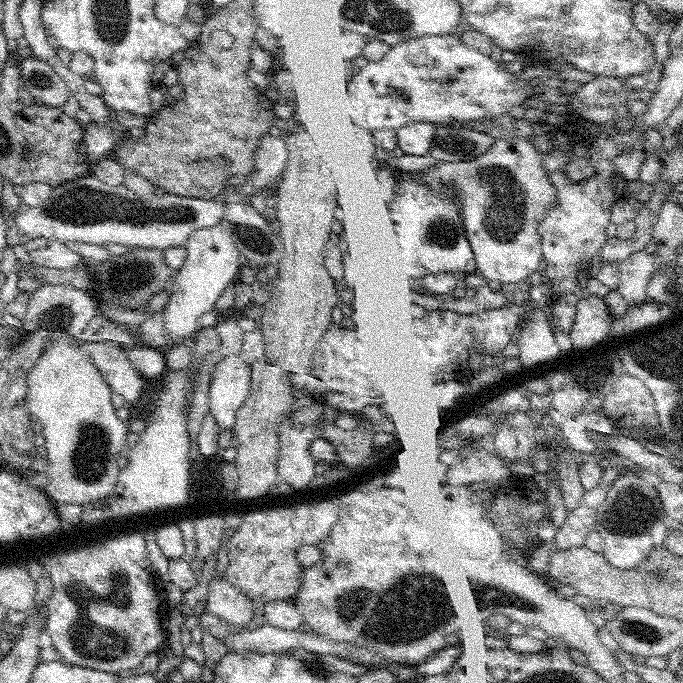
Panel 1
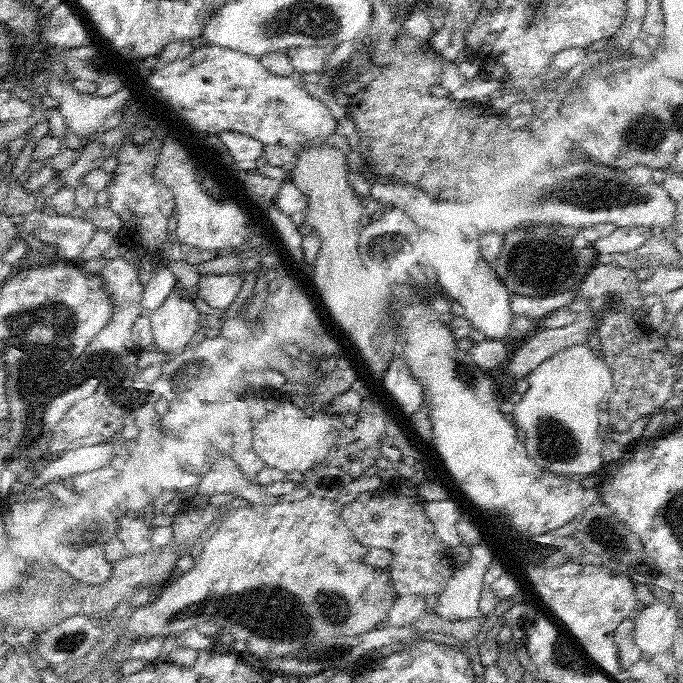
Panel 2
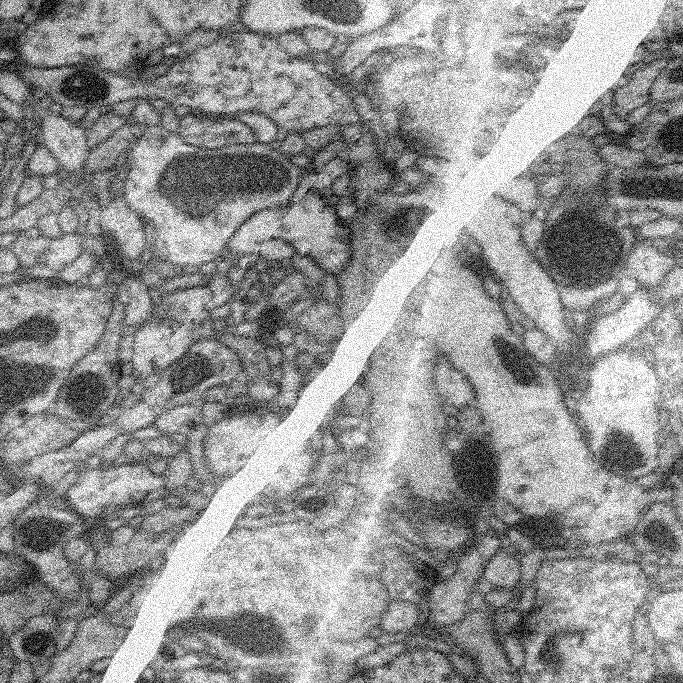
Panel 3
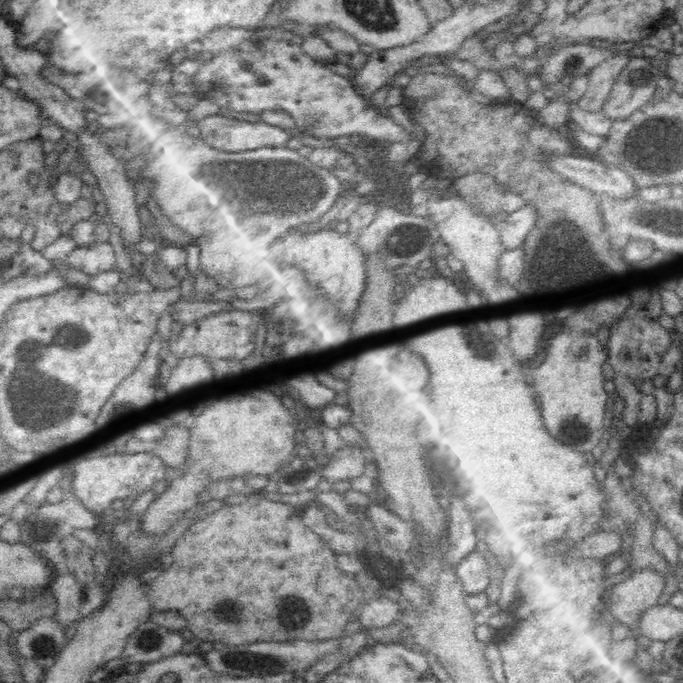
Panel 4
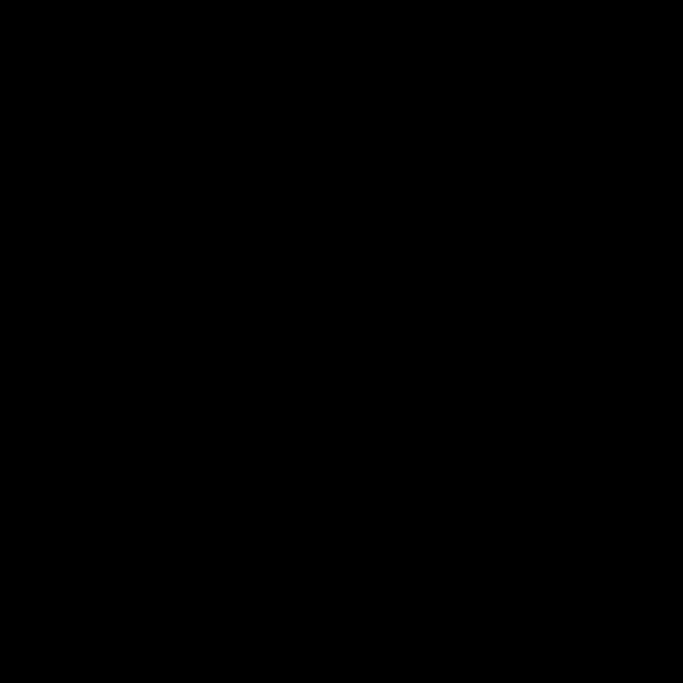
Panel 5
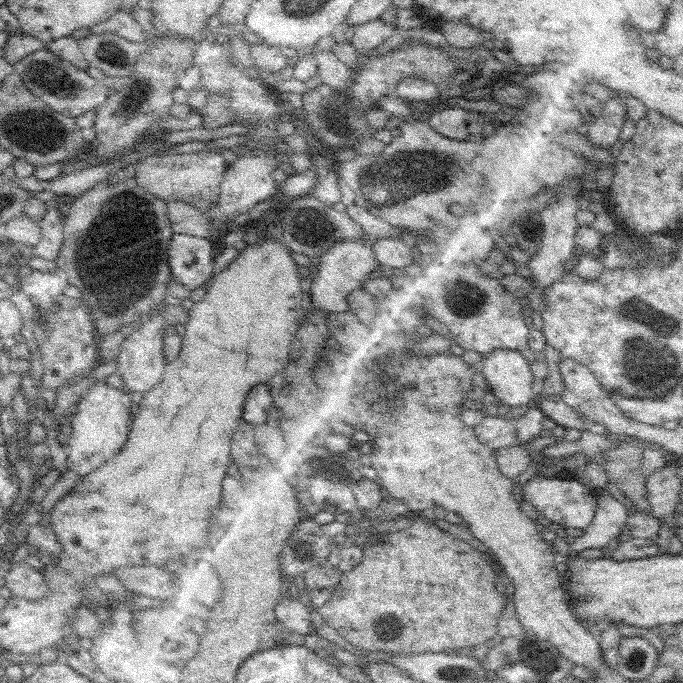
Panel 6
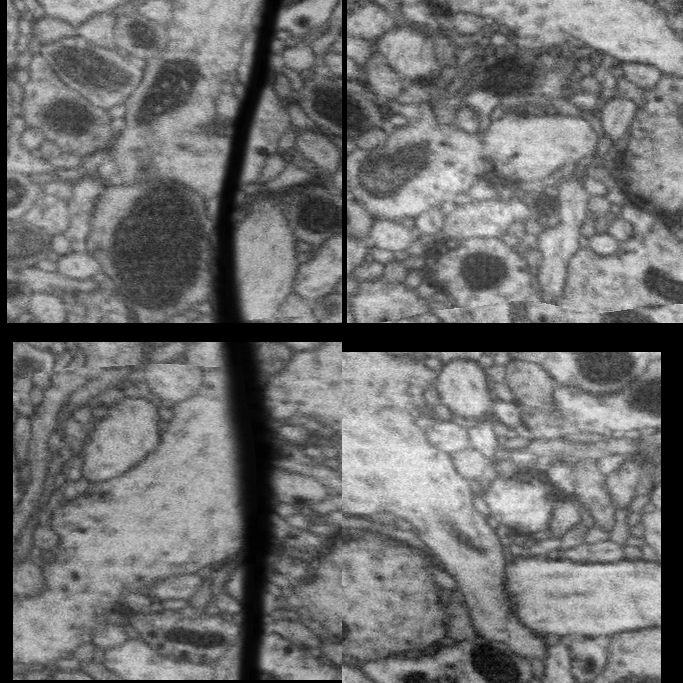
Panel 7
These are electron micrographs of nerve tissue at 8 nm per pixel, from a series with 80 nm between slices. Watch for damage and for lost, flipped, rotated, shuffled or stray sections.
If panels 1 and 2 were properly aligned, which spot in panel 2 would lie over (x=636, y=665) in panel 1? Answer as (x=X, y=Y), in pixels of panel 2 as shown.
(x=75, y=674)

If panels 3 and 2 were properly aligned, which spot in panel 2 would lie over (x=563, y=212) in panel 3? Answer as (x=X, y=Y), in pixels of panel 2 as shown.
(x=520, y=225)

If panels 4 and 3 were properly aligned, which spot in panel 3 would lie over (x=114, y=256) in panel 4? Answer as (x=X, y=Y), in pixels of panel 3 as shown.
(x=81, y=244)

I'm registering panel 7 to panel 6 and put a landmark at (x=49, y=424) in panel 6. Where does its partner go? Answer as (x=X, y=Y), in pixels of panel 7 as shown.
(x=67, y=428)

